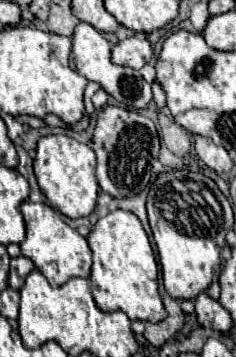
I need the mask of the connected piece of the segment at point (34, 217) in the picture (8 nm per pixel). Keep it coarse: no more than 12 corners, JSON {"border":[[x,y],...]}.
{"border":[[24,201],[22,255],[52,287],[90,277],[92,251],[46,203]]}

